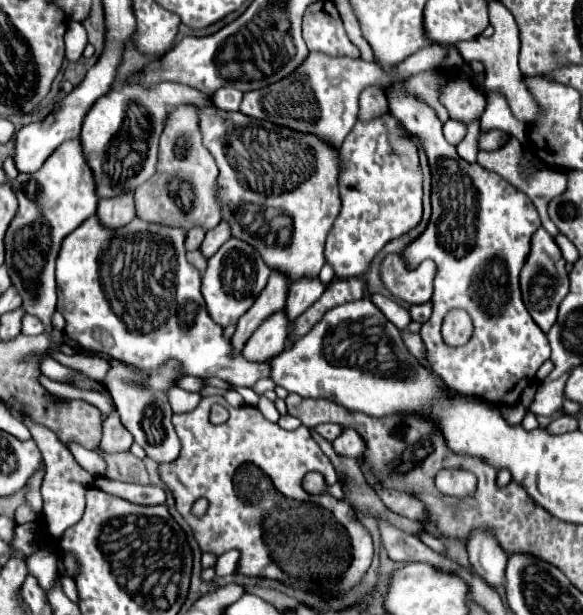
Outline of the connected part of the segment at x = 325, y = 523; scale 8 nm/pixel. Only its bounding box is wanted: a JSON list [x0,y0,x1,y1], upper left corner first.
[160,395,374,593]

